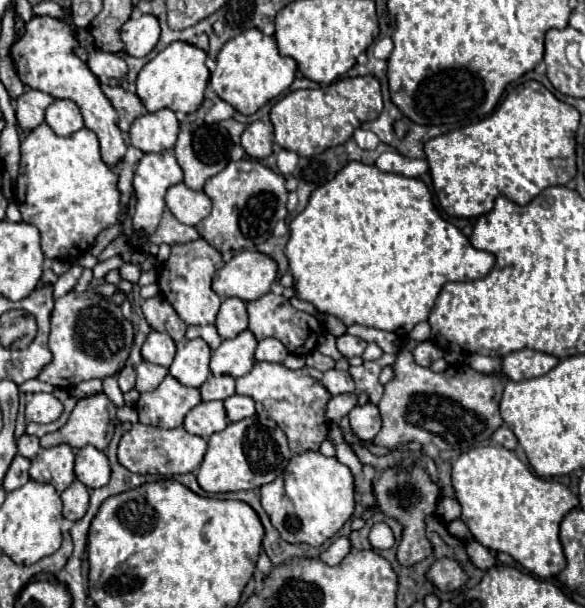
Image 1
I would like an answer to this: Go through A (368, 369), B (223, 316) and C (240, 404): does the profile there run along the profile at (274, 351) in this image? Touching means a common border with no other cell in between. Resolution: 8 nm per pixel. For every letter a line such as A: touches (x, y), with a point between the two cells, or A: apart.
A: apart
B: apart
C: apart

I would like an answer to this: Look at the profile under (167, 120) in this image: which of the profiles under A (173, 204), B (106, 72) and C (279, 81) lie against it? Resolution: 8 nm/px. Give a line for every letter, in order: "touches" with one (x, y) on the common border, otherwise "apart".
A: apart
B: apart
C: apart

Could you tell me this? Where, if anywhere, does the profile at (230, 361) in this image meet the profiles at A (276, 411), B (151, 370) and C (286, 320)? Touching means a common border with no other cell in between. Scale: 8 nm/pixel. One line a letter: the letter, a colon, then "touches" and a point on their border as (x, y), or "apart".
A: touches (247, 372)
B: apart
C: touches (252, 334)

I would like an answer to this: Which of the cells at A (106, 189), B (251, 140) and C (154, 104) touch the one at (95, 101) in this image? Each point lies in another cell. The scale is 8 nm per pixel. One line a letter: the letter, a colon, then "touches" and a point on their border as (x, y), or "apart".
A: touches (99, 146)
B: apart
C: apart

